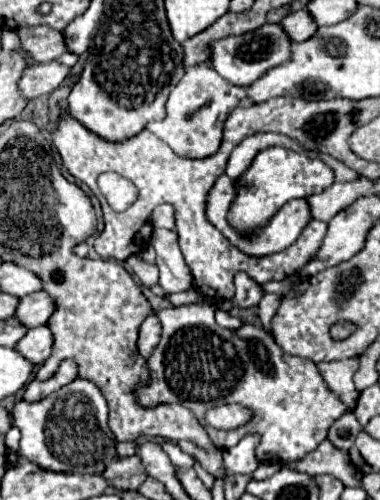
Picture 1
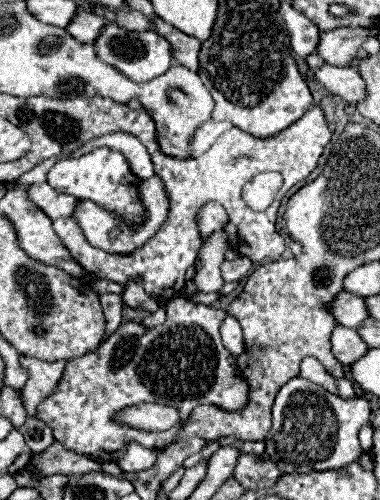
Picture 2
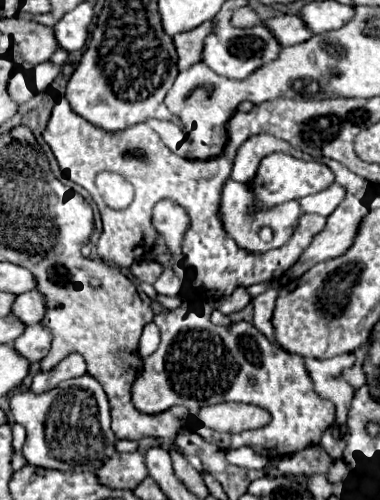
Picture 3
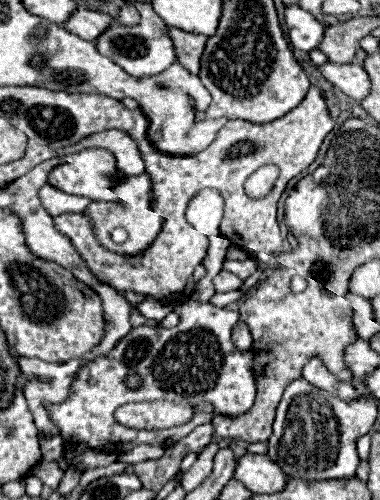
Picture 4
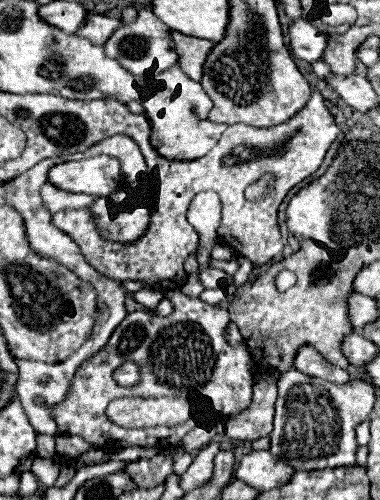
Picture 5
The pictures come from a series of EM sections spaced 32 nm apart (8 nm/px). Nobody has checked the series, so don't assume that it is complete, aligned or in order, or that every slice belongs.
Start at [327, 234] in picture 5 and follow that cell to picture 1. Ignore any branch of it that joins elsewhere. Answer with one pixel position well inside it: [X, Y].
[13, 200]

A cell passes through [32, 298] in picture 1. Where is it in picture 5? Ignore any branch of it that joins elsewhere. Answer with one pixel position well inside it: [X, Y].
[362, 310]

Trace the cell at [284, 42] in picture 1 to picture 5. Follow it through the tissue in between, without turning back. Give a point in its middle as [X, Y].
[145, 48]

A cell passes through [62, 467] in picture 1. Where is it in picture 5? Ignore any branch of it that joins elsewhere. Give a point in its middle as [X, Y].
[314, 422]

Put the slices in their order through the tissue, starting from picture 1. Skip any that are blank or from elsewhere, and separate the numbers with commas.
1, 2, 3, 4, 5

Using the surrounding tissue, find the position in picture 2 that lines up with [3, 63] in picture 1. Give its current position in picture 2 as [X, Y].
[376, 63]

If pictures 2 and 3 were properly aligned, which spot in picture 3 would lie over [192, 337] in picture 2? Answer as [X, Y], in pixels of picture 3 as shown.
[188, 340]

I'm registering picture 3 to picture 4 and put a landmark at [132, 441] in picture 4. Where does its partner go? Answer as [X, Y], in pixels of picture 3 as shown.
[255, 445]

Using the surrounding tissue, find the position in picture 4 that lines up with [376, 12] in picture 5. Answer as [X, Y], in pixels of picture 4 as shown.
[379, 2]

